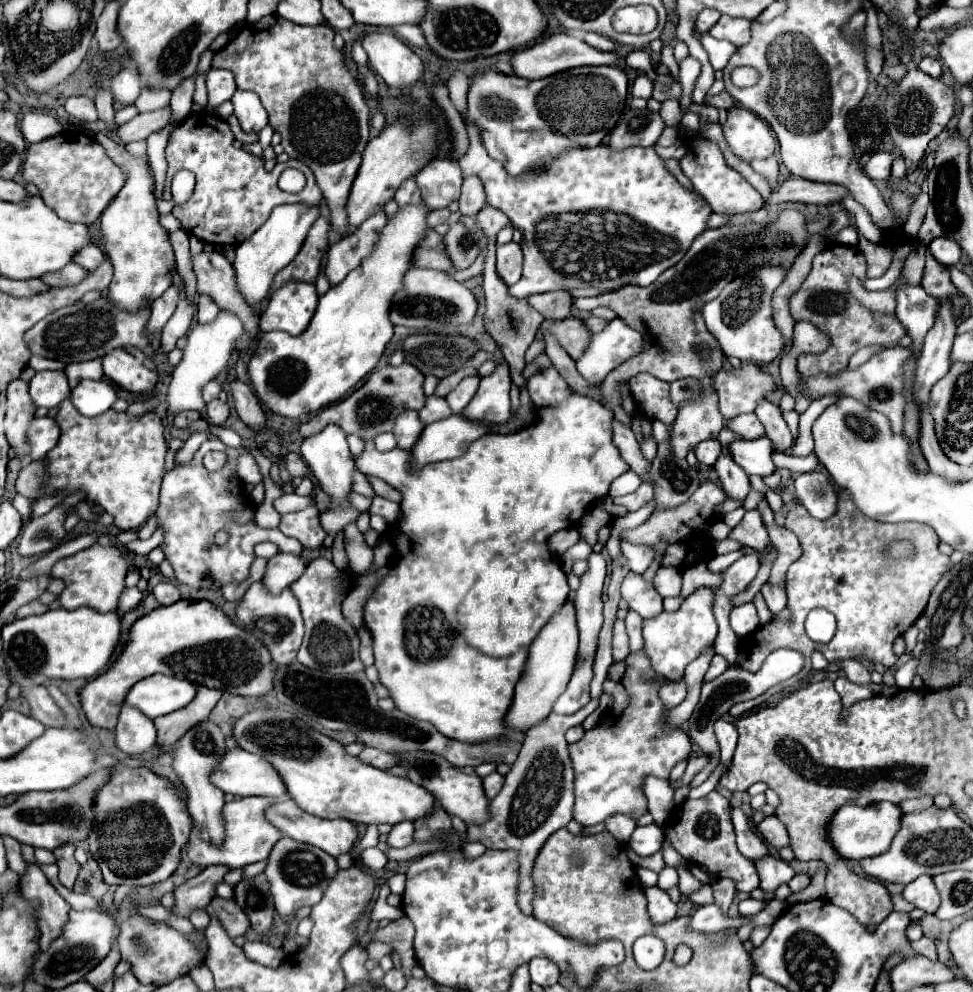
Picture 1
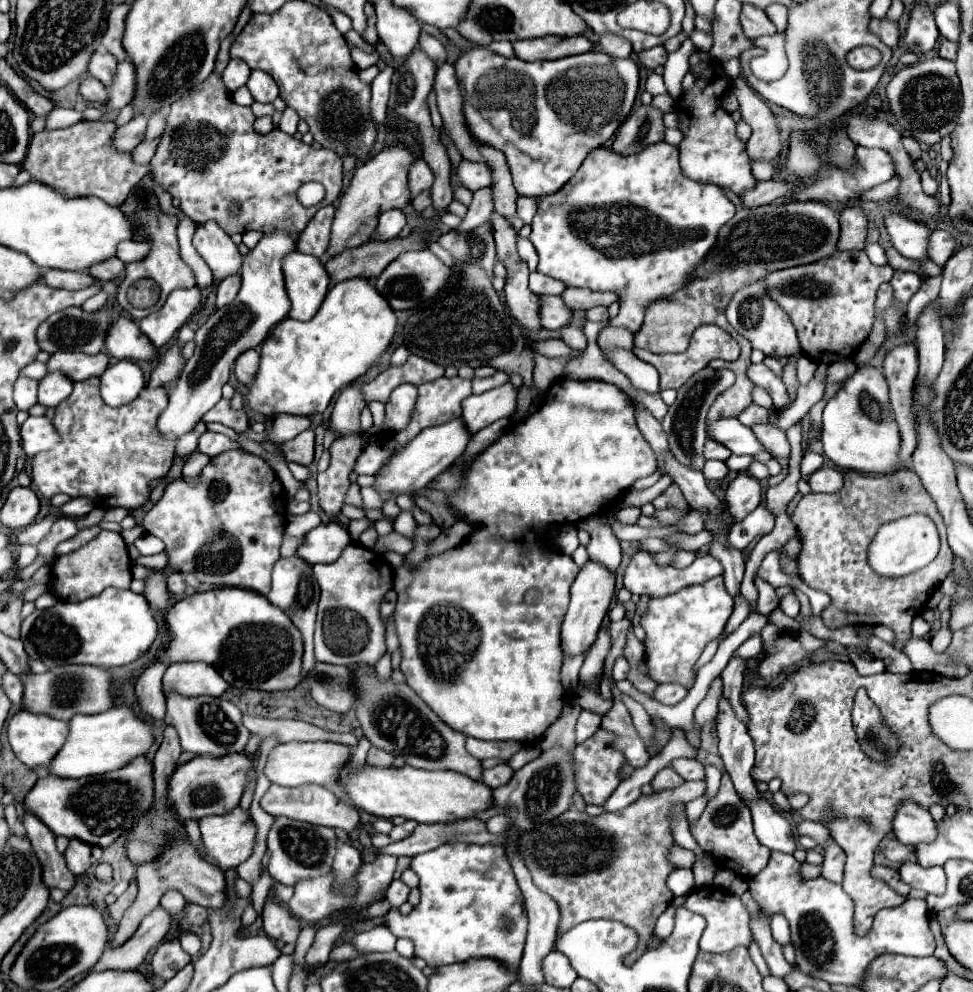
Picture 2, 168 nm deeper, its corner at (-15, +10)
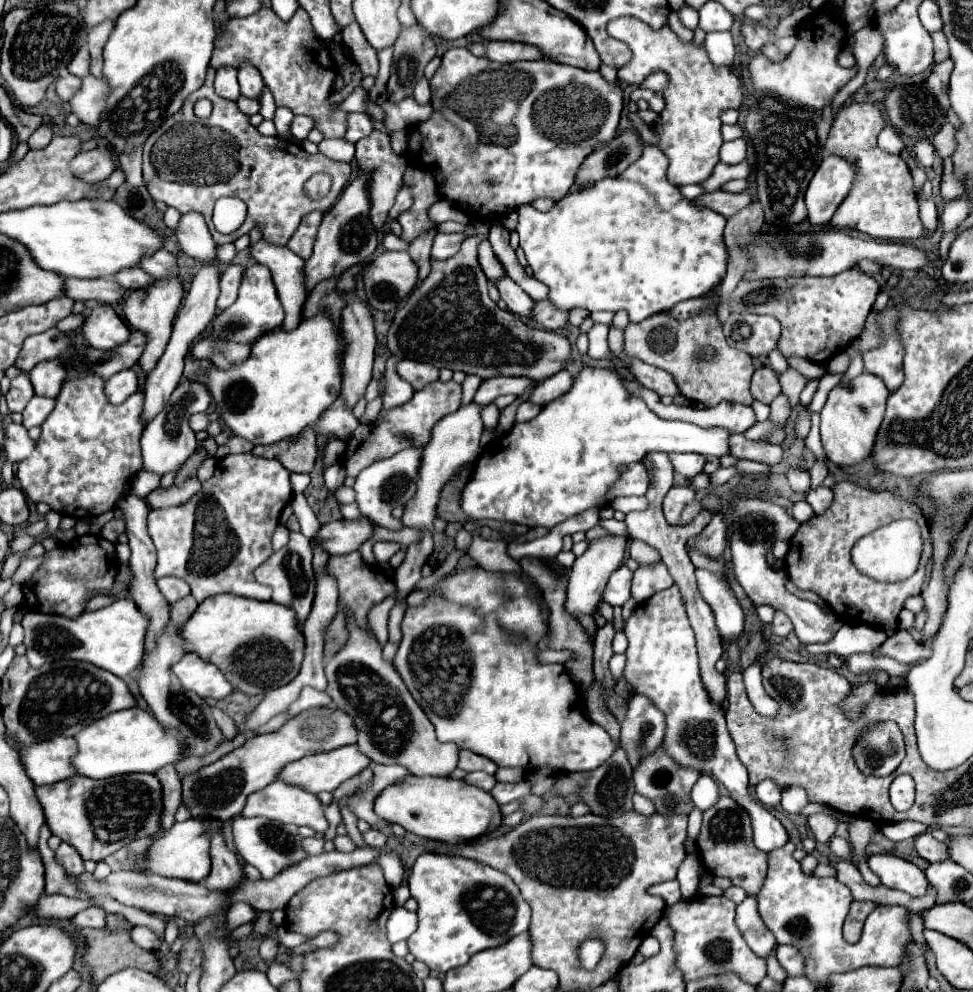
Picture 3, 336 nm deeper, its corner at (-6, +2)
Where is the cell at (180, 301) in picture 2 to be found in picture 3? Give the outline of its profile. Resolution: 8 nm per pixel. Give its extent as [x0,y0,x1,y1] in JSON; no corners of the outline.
[58,330,146,380]

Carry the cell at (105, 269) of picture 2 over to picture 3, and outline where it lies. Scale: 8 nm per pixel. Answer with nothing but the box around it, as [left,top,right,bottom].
[114,268,156,290]

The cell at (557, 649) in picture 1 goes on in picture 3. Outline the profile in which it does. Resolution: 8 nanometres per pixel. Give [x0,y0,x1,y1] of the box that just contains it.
[566,534,626,618]

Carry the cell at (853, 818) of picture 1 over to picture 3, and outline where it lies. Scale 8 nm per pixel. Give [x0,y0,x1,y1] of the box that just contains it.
[916,832,948,862]

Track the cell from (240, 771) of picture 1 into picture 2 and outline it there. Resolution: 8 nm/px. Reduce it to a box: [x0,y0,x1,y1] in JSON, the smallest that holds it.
[263,742,349,786]

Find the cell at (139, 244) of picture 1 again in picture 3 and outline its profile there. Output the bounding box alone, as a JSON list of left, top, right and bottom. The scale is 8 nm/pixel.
[124,278,182,374]

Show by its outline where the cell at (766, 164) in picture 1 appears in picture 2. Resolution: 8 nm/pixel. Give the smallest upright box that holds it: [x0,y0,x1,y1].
[733,78,783,160]

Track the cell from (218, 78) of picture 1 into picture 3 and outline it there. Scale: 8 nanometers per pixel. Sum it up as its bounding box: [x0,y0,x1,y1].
[214,66,240,100]

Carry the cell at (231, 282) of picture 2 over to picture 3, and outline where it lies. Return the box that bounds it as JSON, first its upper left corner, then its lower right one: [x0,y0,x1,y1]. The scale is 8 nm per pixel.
[218,264,244,310]

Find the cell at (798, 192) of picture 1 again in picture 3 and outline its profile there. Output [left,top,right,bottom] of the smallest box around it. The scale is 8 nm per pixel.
[692,190,752,218]

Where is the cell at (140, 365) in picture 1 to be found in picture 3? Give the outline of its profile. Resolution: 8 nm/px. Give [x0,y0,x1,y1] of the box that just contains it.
[82,304,130,350]

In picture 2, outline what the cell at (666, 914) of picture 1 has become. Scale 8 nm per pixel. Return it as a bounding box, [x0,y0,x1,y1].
[655,904,677,938]

